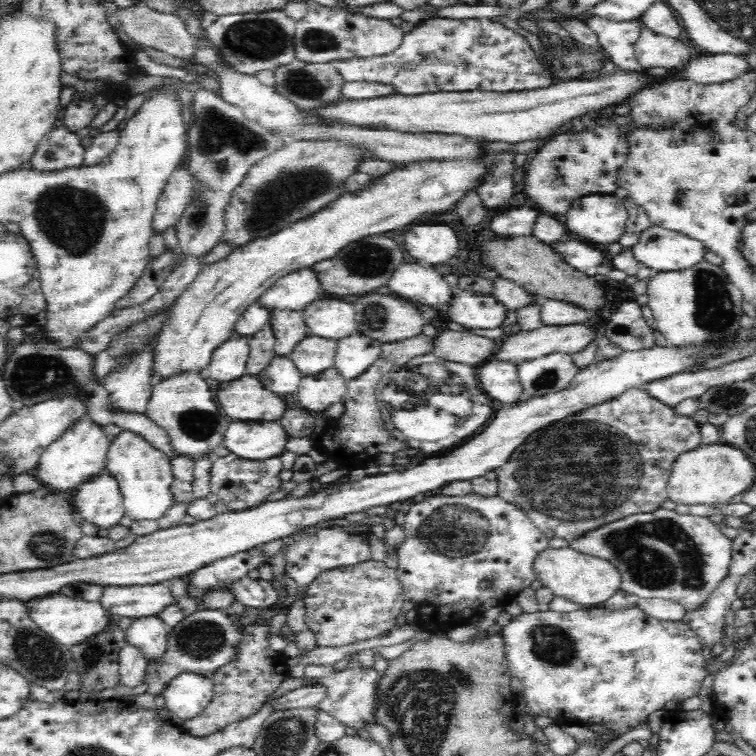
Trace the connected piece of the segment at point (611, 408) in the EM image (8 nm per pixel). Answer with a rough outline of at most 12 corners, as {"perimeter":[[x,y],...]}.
{"perimeter":[[628,386],[532,431],[498,496],[570,543],[658,510],[701,426]]}

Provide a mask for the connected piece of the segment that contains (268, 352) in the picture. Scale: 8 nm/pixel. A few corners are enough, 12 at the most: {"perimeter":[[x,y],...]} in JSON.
{"perimeter":[[274,328],[251,338],[247,373],[256,375],[276,358]]}

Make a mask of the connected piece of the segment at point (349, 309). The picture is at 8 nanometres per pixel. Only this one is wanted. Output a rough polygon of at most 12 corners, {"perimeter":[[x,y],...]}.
{"perimeter":[[322,299],[302,313],[311,336],[358,332],[352,303]]}

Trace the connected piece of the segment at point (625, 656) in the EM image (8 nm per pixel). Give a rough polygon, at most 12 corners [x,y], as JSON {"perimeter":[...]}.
{"perimeter":[[640,607],[502,628],[535,717],[627,733],[699,694],[698,635]]}

